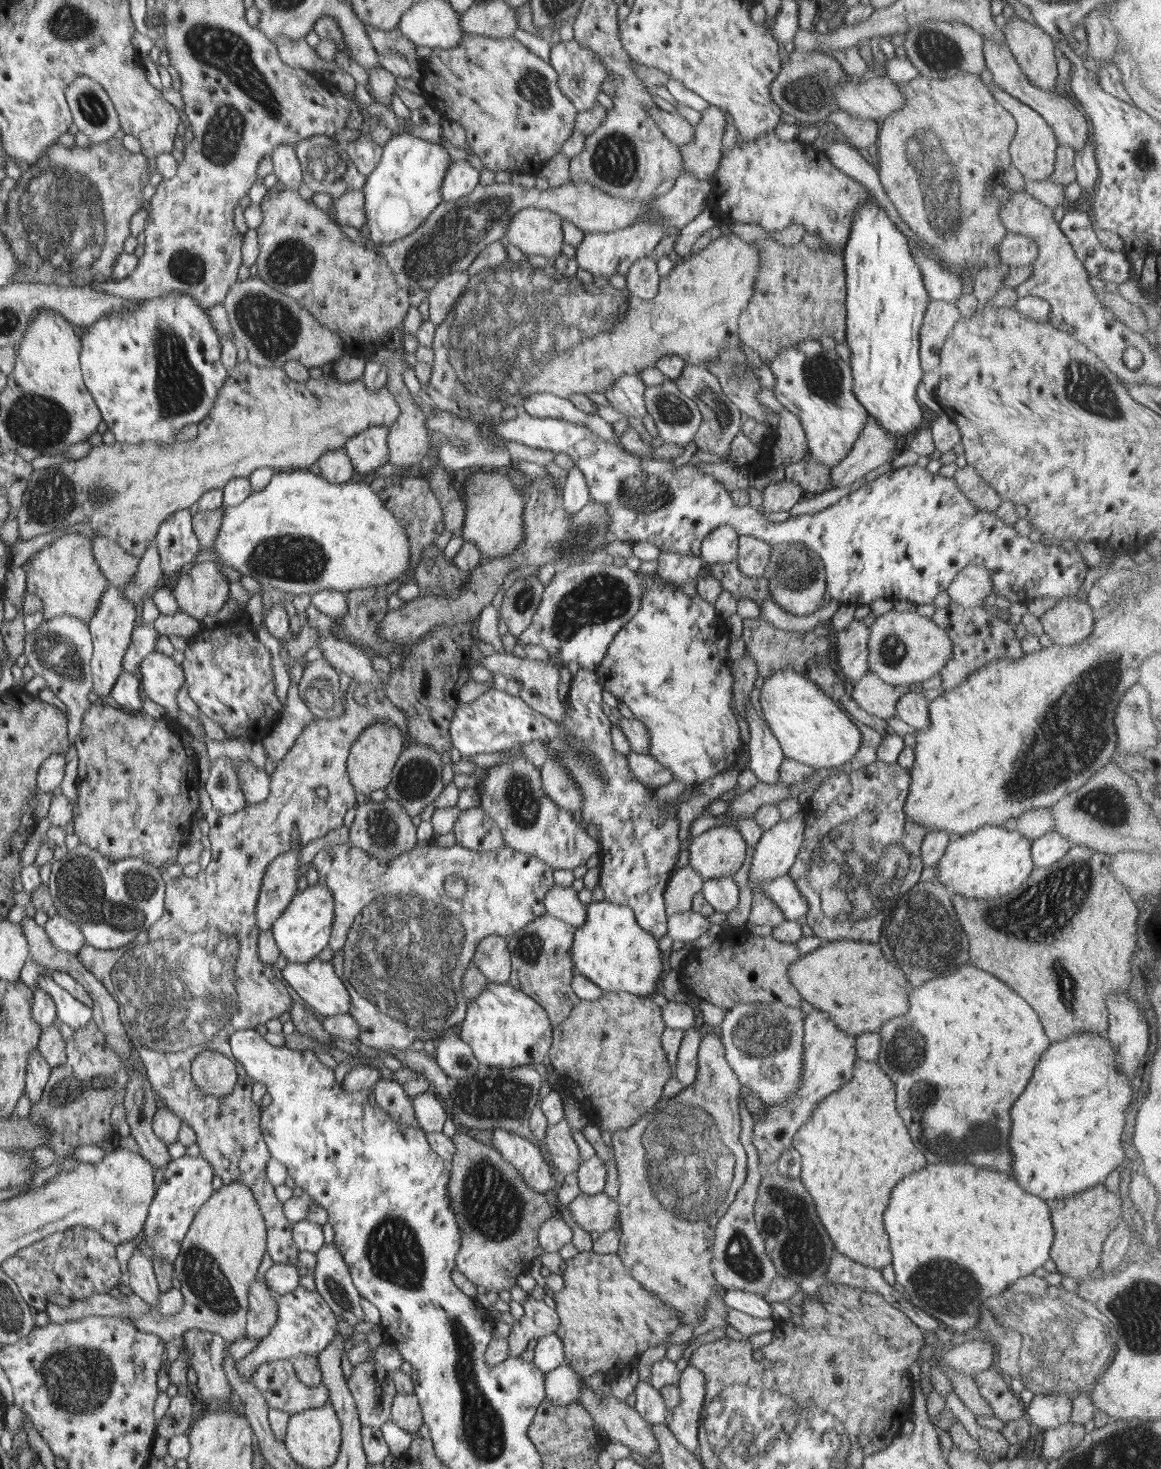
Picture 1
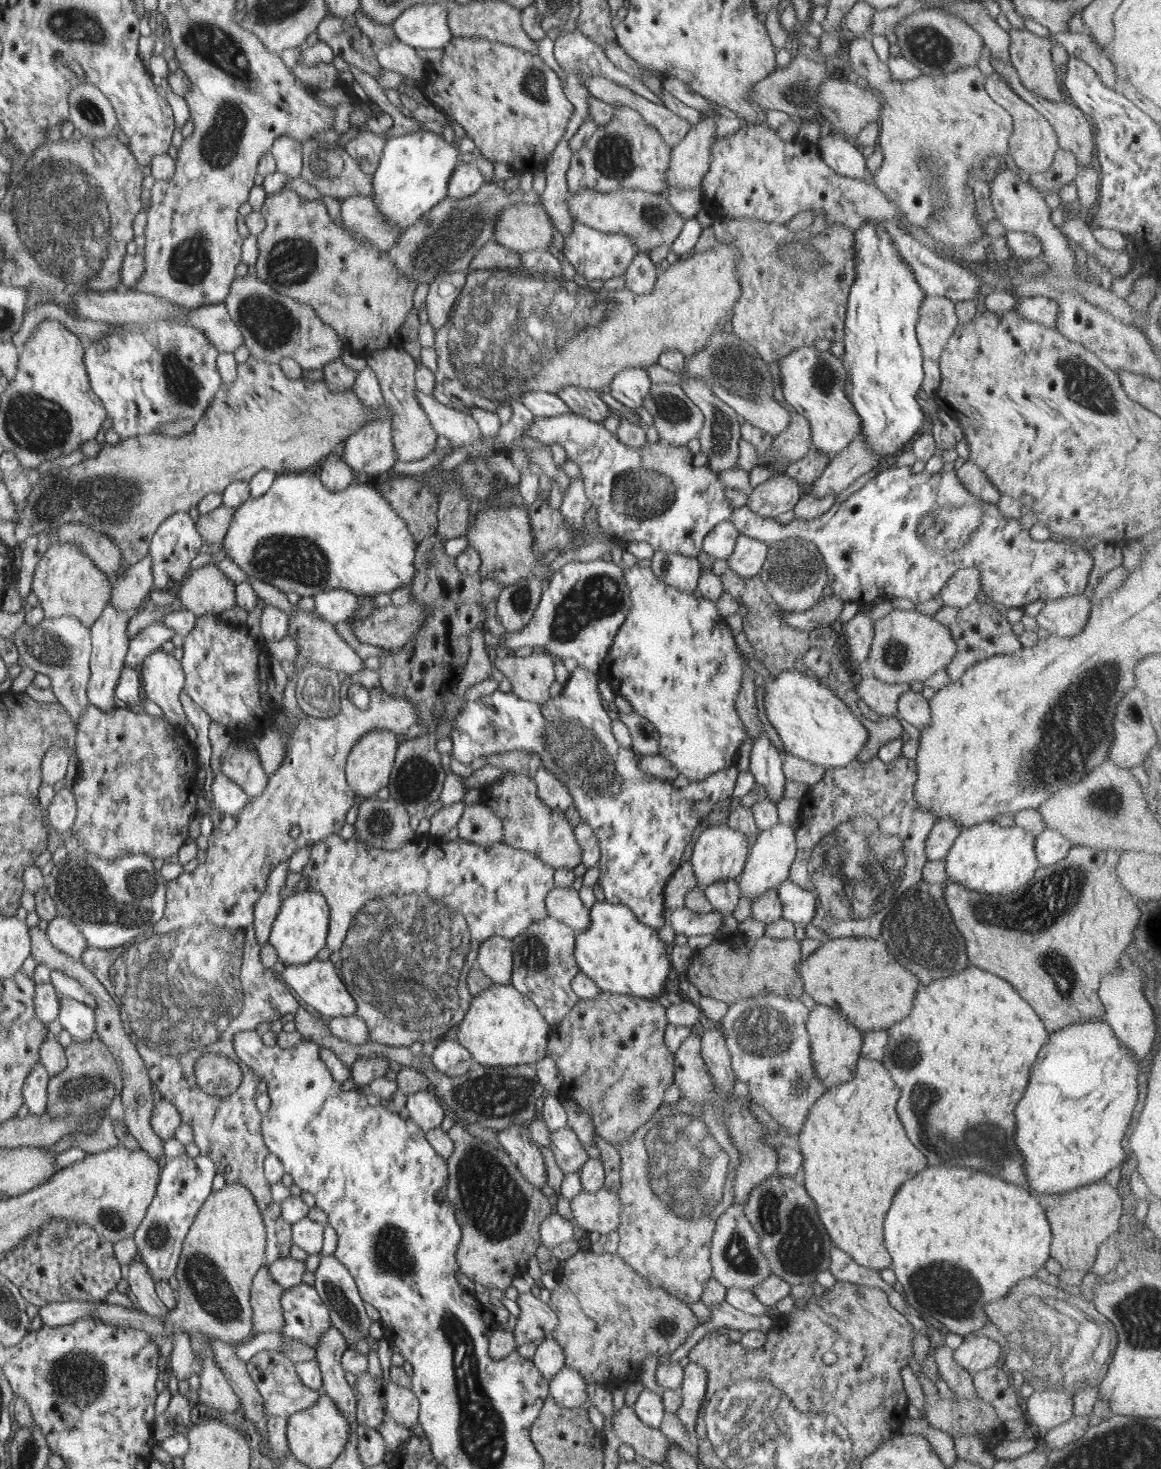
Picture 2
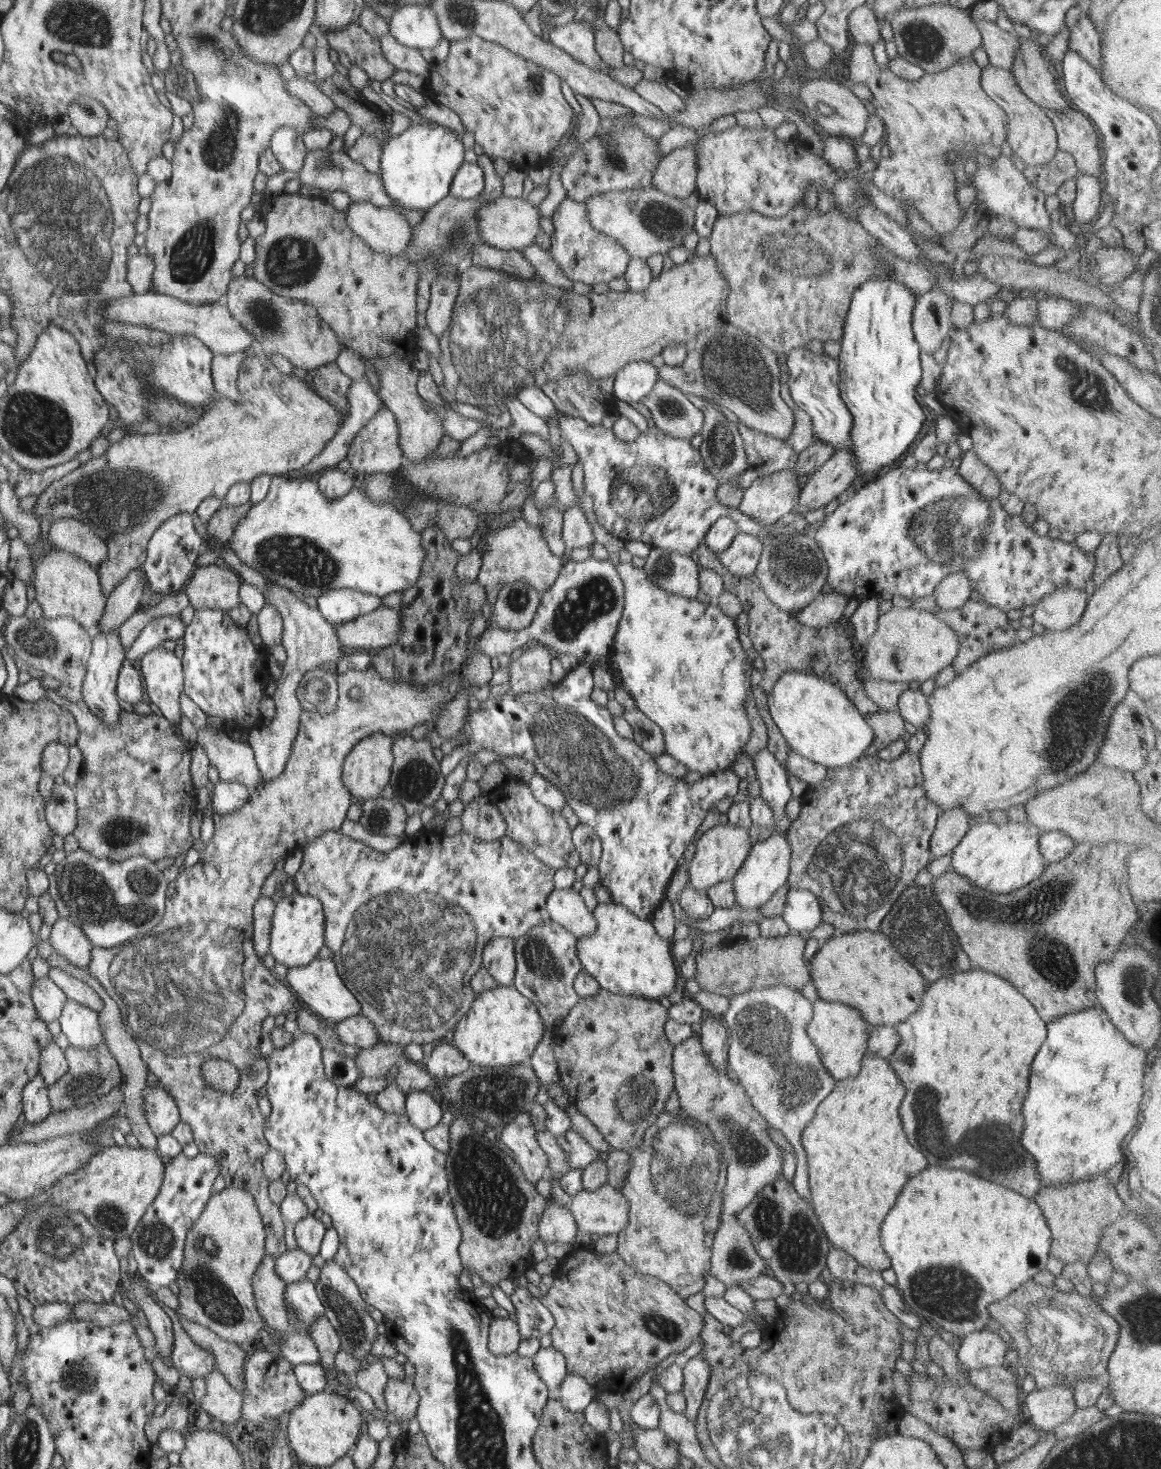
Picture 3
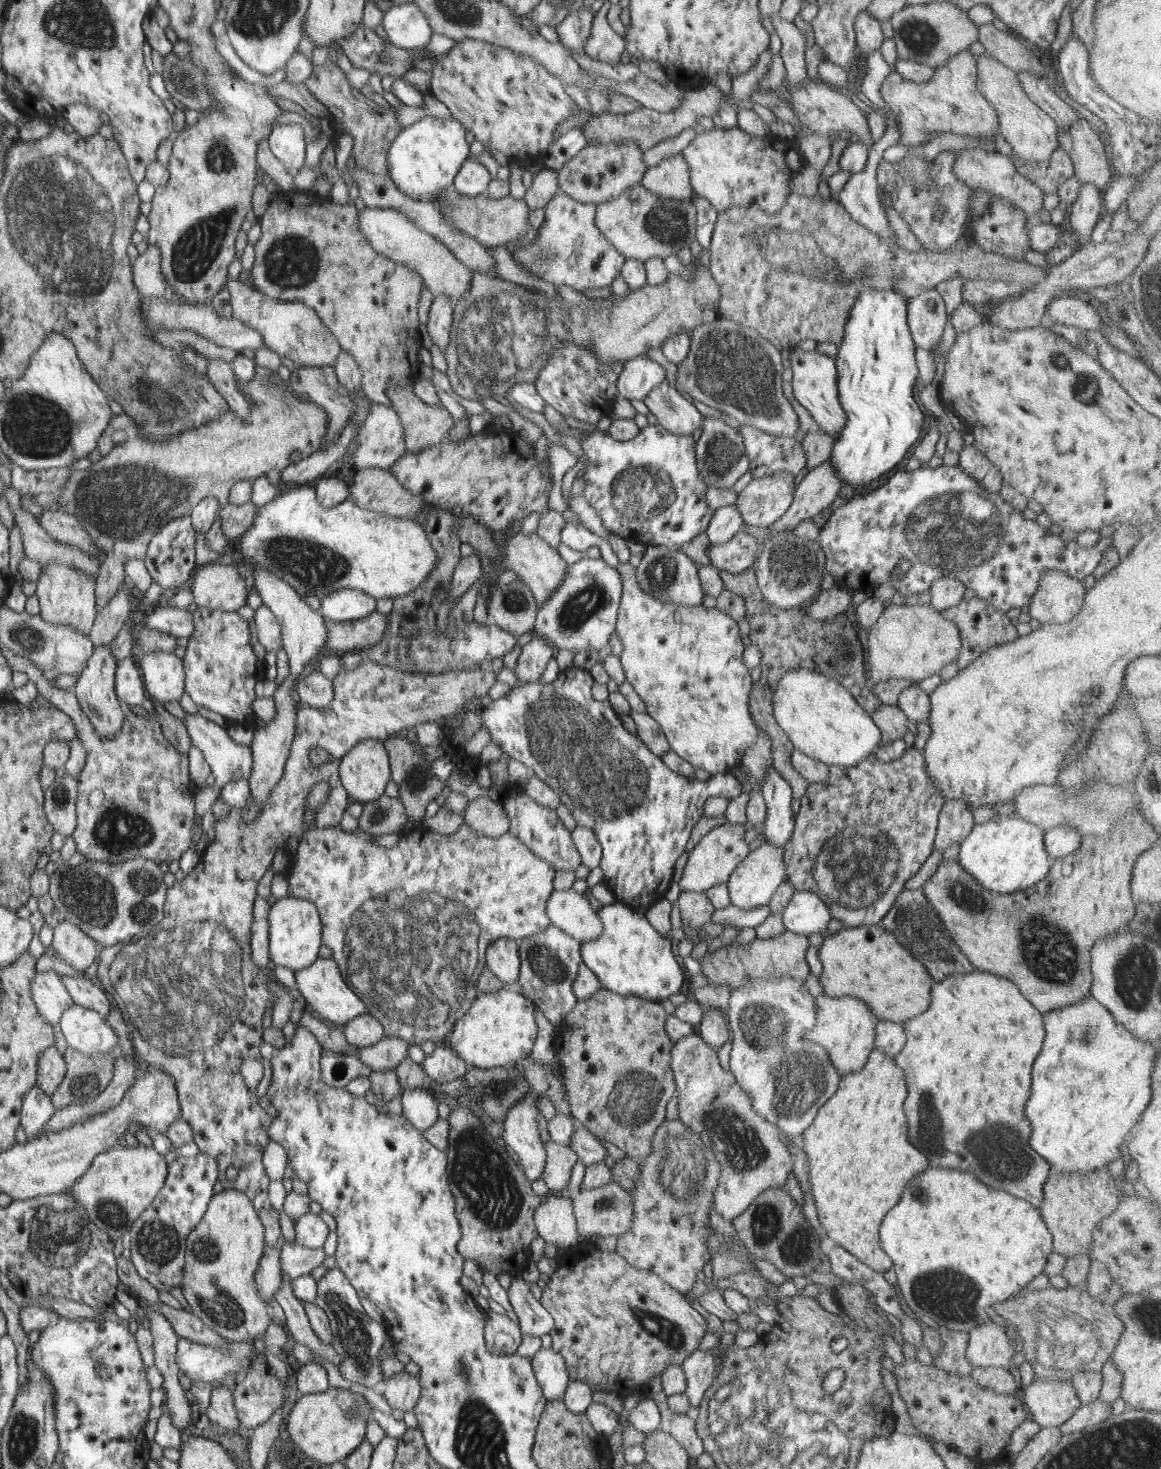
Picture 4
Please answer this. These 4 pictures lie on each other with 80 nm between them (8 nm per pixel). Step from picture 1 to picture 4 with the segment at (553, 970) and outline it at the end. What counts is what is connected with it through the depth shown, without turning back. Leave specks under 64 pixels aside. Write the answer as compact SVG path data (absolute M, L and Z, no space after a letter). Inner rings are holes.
M547 925L533 936L516 940L516 943L519 968L514 987L520 988L520 992L532 1000L552 1026L561 1024L577 1001L572 993L572 982L581 962L578 940L553 925Z

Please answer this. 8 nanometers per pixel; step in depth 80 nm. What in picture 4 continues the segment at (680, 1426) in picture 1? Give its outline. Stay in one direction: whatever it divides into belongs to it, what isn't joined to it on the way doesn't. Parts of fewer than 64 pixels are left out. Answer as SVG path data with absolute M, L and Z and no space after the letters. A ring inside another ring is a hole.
M697 1349L691 1351L683 1360L682 1368L685 1377L685 1397L689 1399L689 1405L696 1408L709 1388L714 1378L715 1368L712 1349Z

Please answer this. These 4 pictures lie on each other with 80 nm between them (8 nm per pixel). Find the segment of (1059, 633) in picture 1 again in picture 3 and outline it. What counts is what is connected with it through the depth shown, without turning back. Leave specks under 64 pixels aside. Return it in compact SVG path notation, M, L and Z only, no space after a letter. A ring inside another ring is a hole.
M1056 588L1037 601L1031 617L1048 630L1067 630L1083 614L1087 594L1081 588Z

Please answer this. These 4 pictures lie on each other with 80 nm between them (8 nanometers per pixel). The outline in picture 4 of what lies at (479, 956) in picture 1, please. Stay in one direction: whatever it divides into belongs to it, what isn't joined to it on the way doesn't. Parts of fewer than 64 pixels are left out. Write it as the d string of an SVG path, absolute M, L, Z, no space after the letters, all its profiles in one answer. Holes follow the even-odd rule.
M499 937L484 952L485 966L505 986L514 986L518 977L519 959L514 939Z

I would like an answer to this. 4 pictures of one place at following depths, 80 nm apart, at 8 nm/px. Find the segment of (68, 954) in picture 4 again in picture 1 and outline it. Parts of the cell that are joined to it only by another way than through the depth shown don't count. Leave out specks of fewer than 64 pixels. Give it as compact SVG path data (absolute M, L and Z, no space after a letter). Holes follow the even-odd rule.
M59 915L48 918L44 932L60 952L77 955L77 952L85 944L84 935L80 929Z

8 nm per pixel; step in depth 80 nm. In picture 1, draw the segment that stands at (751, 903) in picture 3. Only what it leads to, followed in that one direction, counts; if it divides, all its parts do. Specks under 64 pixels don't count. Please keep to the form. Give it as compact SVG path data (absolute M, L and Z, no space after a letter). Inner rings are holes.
M800 810L789 820L781 820L771 828L762 831L753 848L748 882L751 888L761 881L787 874L795 862L803 837L805 816Z

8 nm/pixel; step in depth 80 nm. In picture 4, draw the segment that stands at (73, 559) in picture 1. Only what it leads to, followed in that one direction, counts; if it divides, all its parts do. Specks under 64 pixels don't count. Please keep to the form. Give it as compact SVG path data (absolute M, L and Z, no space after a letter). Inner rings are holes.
M47 563L39 573L34 595L39 605L39 618L54 625L67 625L85 635L92 628L98 610L96 608L96 580L88 573L79 572L61 563Z

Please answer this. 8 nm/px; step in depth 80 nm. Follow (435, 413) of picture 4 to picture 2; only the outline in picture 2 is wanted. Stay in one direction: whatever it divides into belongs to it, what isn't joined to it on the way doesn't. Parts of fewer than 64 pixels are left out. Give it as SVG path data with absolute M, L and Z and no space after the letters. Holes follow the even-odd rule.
M401 347L385 349L383 352L375 352L366 363L379 383L385 404L389 405L392 416L390 417L391 429L393 430L393 449L395 449L396 460L399 462L411 462L425 458L435 446L437 435L431 429L426 412L419 406L415 397L414 376L416 365L411 356Z

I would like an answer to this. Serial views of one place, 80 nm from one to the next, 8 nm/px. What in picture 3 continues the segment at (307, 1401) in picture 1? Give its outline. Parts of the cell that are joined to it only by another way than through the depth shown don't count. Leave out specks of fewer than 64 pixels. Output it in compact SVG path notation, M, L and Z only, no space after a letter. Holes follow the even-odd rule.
M258 1347L248 1353L243 1371L245 1372L246 1385L243 1387L245 1392L241 1395L240 1416L247 1422L250 1429L270 1418L277 1419L279 1416L288 1414L301 1406L301 1401L307 1396L299 1388L292 1366L283 1357L276 1355L274 1349L268 1348L263 1351Z

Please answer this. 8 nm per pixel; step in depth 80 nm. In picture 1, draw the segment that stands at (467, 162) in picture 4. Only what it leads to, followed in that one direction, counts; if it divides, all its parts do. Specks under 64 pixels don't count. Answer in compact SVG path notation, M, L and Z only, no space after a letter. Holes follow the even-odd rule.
M465 159L451 160L438 186L442 200L455 200L471 192L477 184L479 172L473 169Z

